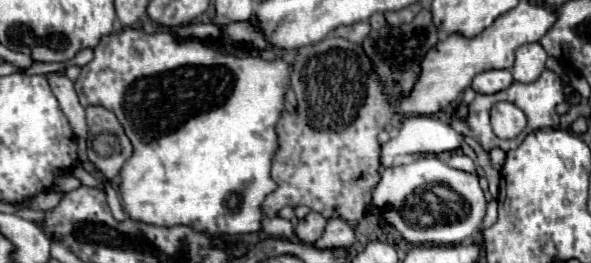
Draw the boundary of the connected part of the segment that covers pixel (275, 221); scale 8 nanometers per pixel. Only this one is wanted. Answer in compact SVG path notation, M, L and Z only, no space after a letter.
M264 218L262 220L262 230L266 234L270 234L270 236L286 236L292 242L296 242L294 226L288 220L284 220L284 218Z

